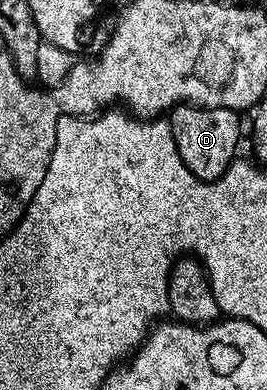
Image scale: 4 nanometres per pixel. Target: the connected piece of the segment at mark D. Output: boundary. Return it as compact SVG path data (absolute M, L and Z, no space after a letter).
M180 105L171 108L169 122L173 129L173 137L177 141L177 149L181 153L181 161L198 179L213 181L224 175L229 165L235 162L239 147L240 112L230 111L224 107L192 107Z

